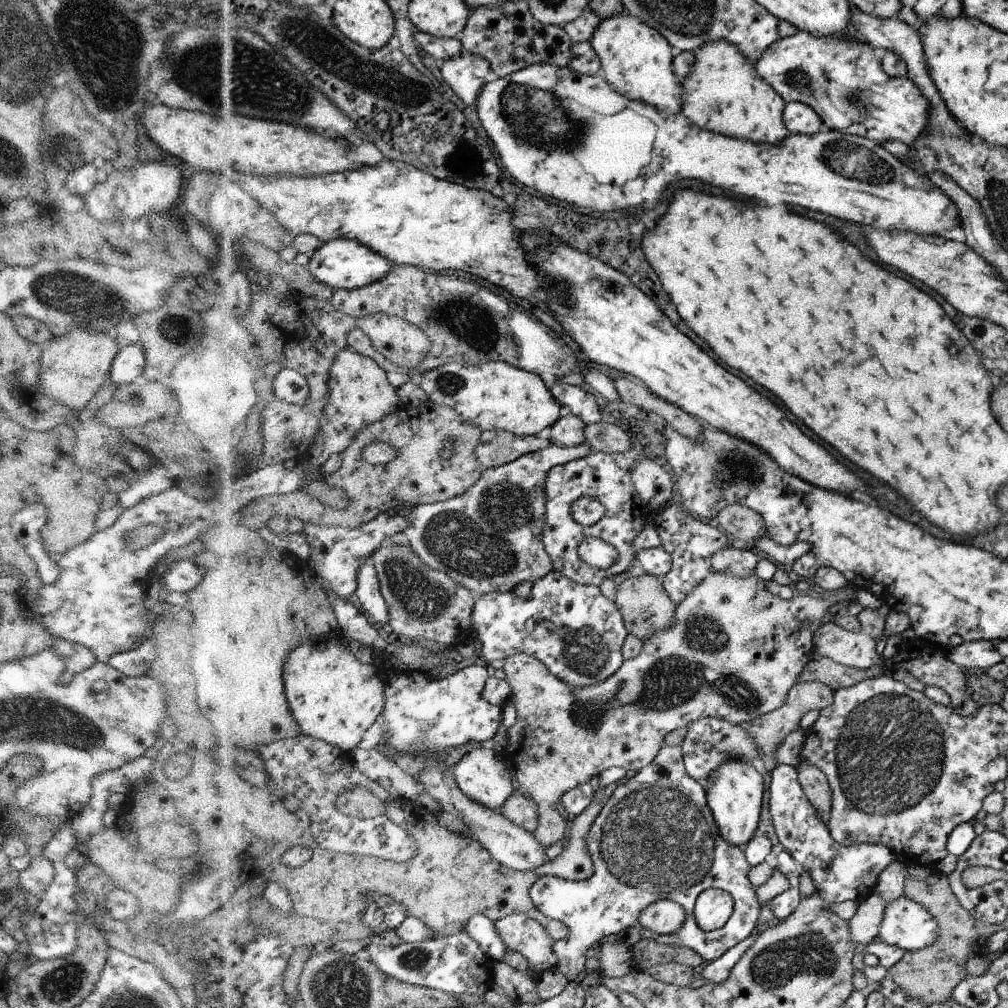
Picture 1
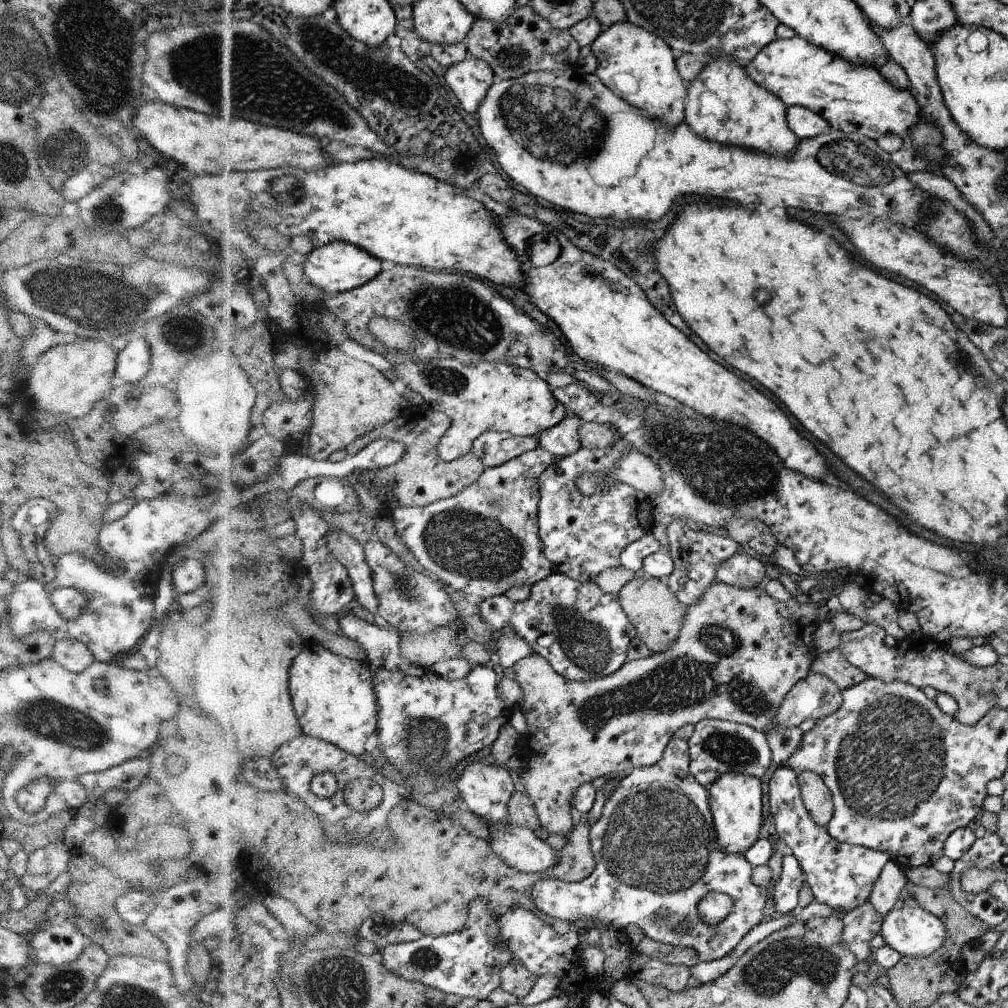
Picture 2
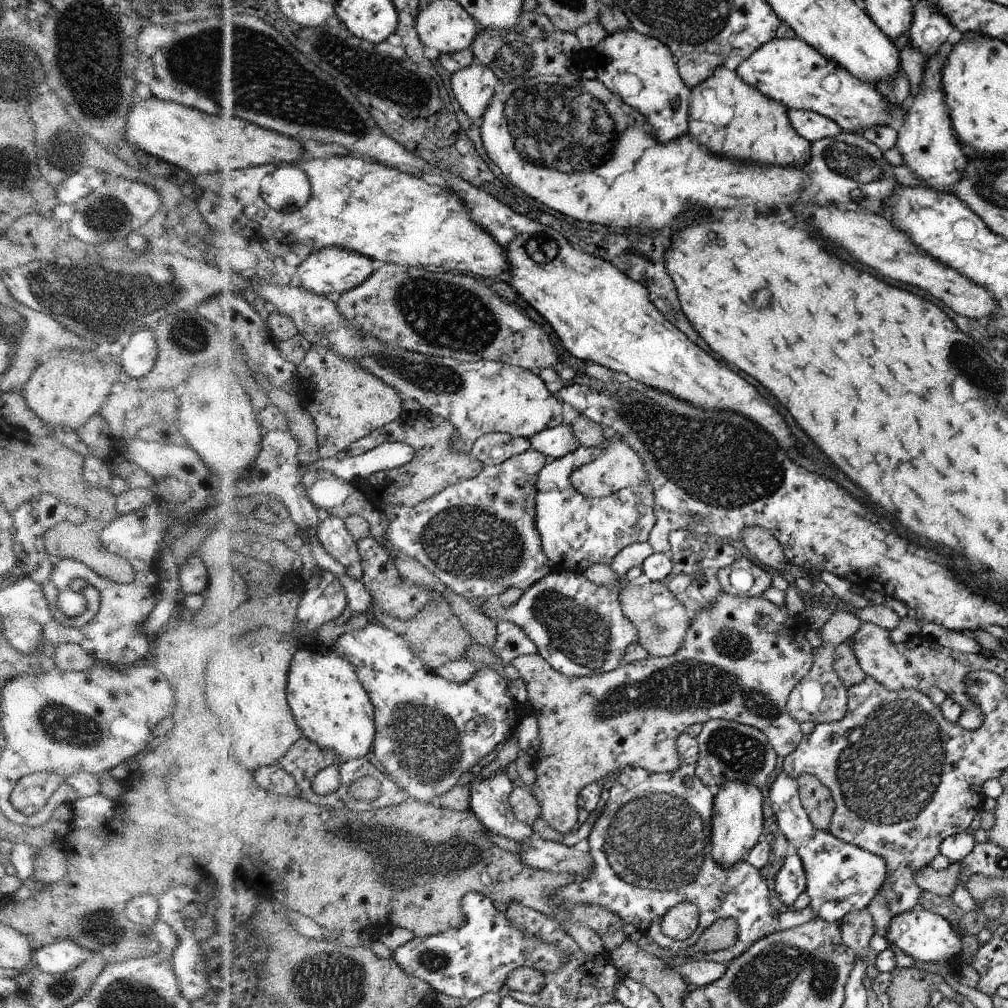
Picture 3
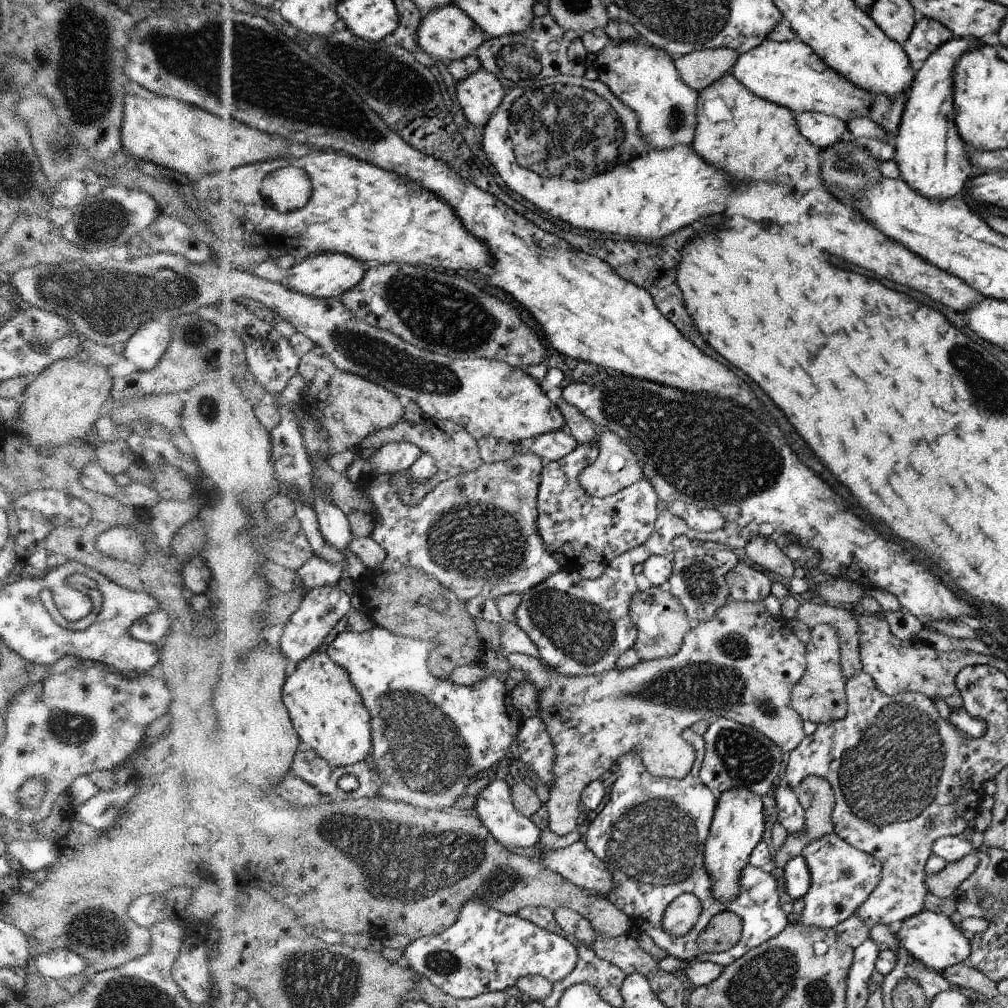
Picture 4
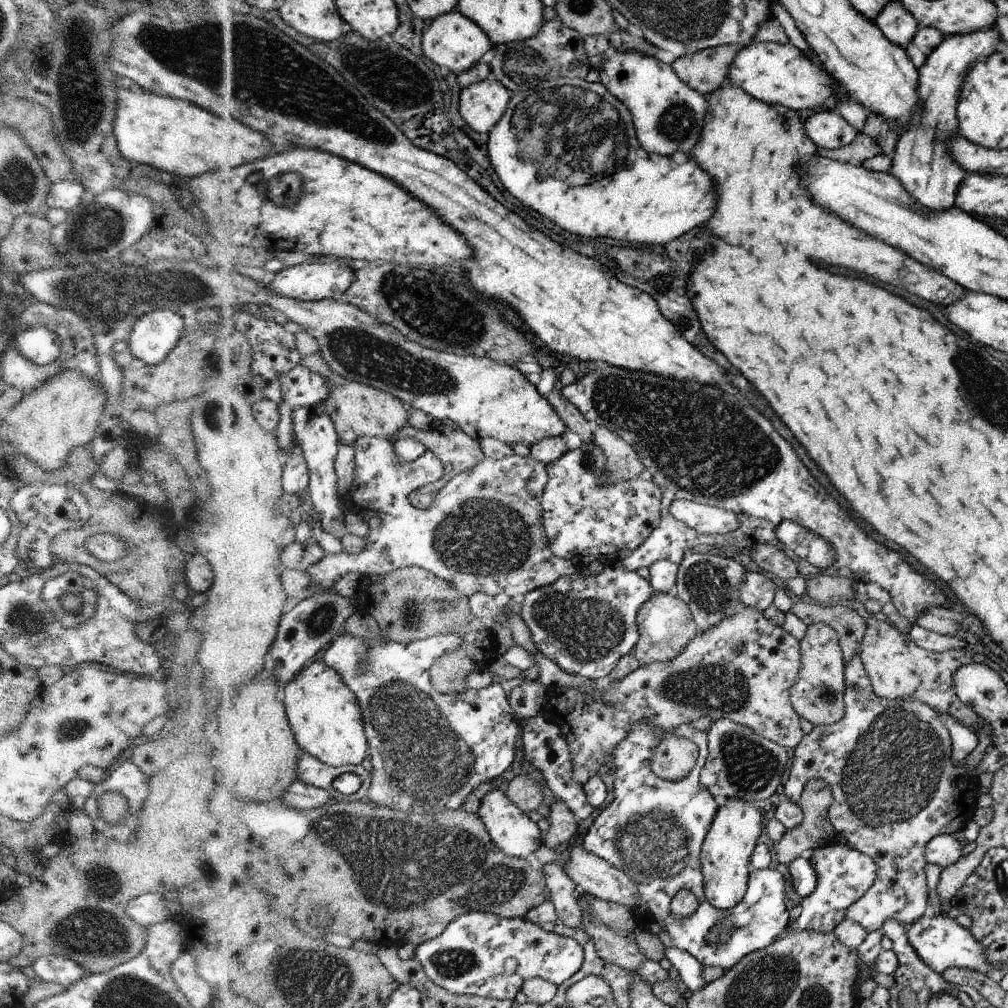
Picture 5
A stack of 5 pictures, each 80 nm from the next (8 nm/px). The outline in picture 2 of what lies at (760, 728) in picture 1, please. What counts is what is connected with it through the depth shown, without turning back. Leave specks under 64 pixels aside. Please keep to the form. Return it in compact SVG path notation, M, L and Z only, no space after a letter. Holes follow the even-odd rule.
M811 672L793 688L776 720L782 728L793 728L809 718L814 721L828 718L842 708L842 693L834 680Z

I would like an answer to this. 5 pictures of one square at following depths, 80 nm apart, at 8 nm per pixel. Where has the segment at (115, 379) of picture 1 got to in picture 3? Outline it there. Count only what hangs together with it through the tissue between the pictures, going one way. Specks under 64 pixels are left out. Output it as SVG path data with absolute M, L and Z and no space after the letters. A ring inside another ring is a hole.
M153 326L144 327L124 342L120 368L132 381L144 376L155 365L159 348L154 331Z

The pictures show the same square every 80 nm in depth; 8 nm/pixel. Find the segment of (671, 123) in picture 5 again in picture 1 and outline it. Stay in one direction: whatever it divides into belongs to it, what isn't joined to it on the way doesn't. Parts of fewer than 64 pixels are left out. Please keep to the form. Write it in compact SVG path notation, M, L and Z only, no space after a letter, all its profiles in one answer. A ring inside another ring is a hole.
M626 10L622 14L616 14L612 18L606 18L598 24L598 30L594 32L591 39L592 48L597 52L601 60L600 74L618 92L625 95L626 98L638 100L638 102L649 103L650 106L657 108L658 112L664 117L674 116L684 108L684 88L682 80L677 77L673 60L676 52L670 46L668 40L659 34L652 26L642 22L640 18L630 16Z

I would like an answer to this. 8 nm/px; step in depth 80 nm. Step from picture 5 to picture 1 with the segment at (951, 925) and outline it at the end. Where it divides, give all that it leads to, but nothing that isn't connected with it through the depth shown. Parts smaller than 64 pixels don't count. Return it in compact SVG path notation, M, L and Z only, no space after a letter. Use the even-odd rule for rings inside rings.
M900 896L885 906L879 929L882 941L898 946L906 952L916 952L933 945L940 934L940 926L928 909L916 901Z

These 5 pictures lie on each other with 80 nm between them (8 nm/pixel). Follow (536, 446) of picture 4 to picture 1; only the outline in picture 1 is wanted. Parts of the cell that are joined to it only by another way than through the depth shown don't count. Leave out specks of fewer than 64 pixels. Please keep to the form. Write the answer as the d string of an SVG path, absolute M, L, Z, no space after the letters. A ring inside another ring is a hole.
M566 414L549 427L544 434L550 440L551 446L576 448L585 442L583 434L585 426L578 416Z

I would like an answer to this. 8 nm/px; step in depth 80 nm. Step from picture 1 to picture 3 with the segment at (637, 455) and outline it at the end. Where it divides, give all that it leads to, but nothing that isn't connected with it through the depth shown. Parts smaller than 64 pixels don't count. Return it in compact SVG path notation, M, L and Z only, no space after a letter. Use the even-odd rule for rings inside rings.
M580 445L574 452L559 459L549 460L550 466L542 471L542 482L537 482L537 529L546 556L551 560L554 569L584 574L592 565L612 566L616 556L628 545L643 543L650 539L653 527L657 524L654 512L655 496L650 484L626 487L605 497L592 498L579 492L572 483L572 474L581 466L589 465L602 455L604 449Z

